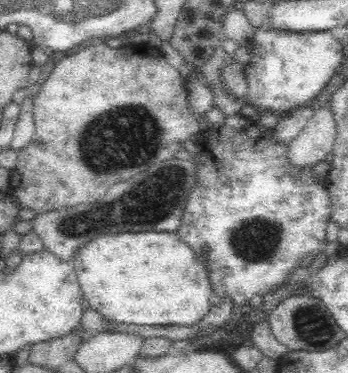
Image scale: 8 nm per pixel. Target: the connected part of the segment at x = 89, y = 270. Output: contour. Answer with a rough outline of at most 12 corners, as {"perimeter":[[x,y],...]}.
{"perimeter":[[175,233],[100,235],[71,263],[116,323],[195,326],[215,305]]}

